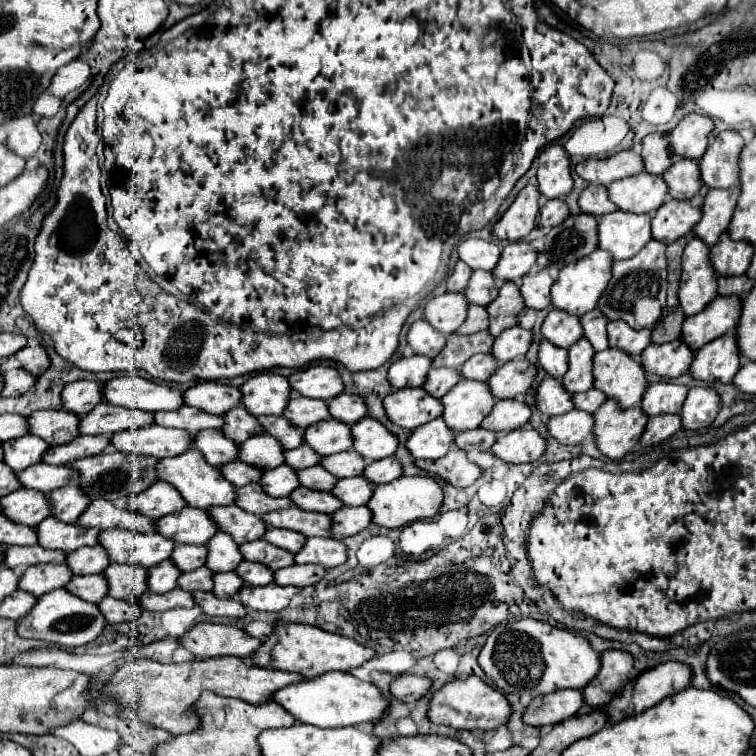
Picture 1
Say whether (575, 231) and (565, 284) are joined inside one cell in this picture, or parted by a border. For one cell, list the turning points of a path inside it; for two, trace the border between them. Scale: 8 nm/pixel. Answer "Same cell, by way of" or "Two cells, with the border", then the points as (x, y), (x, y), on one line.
Two cells, with the border (561, 270), (568, 263), (579, 261), (580, 259), (587, 257), (588, 255), (590, 255), (590, 253), (593, 253), (596, 249), (599, 248)

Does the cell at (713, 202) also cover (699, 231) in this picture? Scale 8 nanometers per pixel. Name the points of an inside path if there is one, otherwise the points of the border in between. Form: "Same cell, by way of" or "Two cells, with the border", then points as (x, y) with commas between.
Same cell, by way of (709, 216)

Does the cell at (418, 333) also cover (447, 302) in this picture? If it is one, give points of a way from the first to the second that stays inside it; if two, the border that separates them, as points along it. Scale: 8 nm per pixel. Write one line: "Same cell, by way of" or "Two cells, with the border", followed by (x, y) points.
Two cells, with the border (424, 318), (436, 331), (447, 336)

